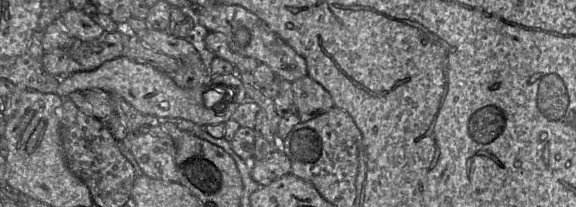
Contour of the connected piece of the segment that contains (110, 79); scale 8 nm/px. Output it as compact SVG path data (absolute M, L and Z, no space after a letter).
M121 55L104 62L95 70L80 71L61 78L56 94L65 99L75 91L101 89L121 97L143 115L151 115L156 118L181 118L200 127L227 122L238 105L231 101L226 103L223 101L218 103L217 107L207 108L204 105L203 96L208 88L214 87L202 85L195 88L180 88L170 75Z

